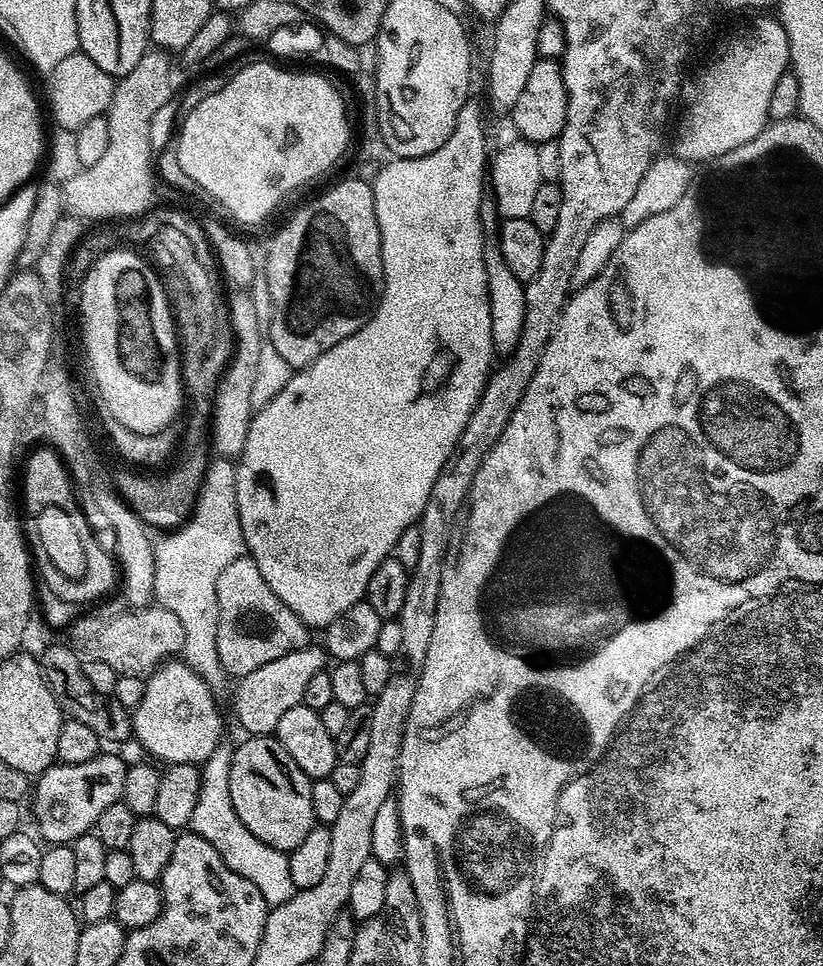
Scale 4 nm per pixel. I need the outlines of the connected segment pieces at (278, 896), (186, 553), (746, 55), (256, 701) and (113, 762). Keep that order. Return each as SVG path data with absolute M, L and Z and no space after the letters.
M228 738L221 740L220 745L214 750L214 754L210 754L210 758L204 761L200 768L200 793L198 802L194 802L194 814L190 814L188 828L194 834L206 838L206 842L210 842L210 846L214 846L214 850L218 850L218 854L222 854L222 862L226 862L226 866L230 866L230 870L234 870L234 874L242 874L242 878L254 882L254 887L262 894L262 898L266 898L268 905L285 904L297 891L294 882L290 879L288 853L274 850L274 846L266 846L266 842L262 842L262 838L254 838L254 834L250 834L250 830L246 830L246 826L242 826L242 818L238 818L238 813L234 811L234 802L230 799L230 762L234 744L230 740Z
M228 458L209 459L208 469L204 475L204 484L200 487L200 496L196 500L191 516L179 528L169 531L155 541L152 553L154 554L154 590L152 591L155 603L159 607L171 610L182 622L184 635L184 650L182 659L185 664L199 674L208 683L208 689L217 694L230 684L230 677L220 665L218 658L218 598L216 587L218 577L234 558L245 555L244 535L242 522L238 518L238 498L236 497L236 464Z
M760 14L741 36L724 48L717 60L689 75L682 85L684 113L680 116L680 133L676 136L675 155L681 160L711 162L768 127L770 97L778 78L790 68L790 46L786 30L772 14Z
M309 644L290 654L284 654L282 658L274 658L274 662L266 662L266 666L258 666L258 670L250 670L250 674L239 677L235 681L236 693L232 696L232 708L236 711L237 722L245 728L245 733L248 736L273 735L282 714L303 703L307 683L323 671L327 664L328 655L323 647Z
M101 754L90 758L90 762L57 762L40 773L30 796L32 812L36 815L37 826L40 827L39 839L48 846L71 845L73 840L83 836L98 822L98 814L102 814L102 810L121 803L127 769L128 766L119 755Z

